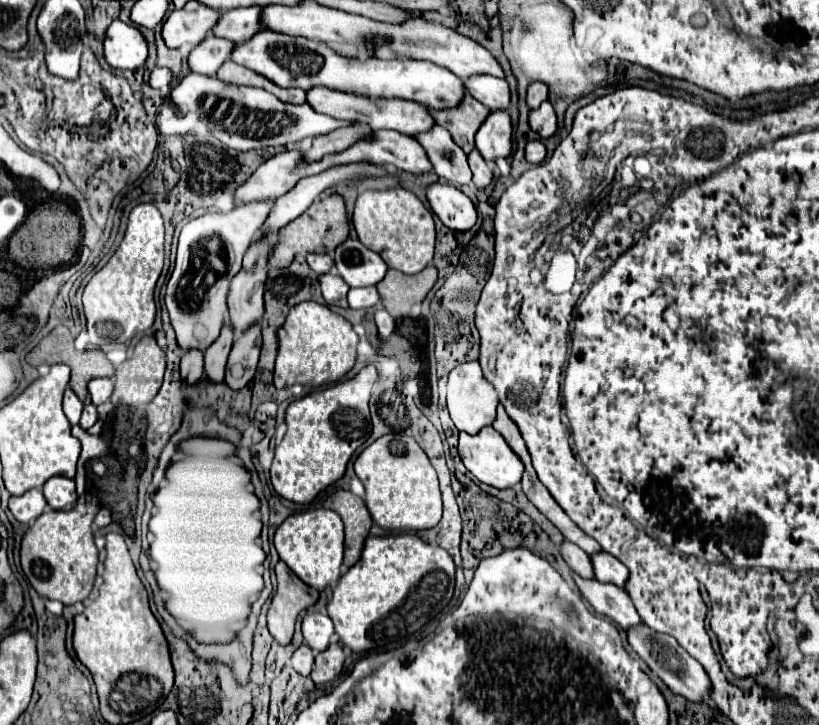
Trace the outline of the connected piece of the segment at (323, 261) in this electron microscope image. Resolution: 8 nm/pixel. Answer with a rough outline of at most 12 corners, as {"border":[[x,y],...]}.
{"border":[[308,253],[310,269],[318,275],[330,273],[334,259],[322,253]]}

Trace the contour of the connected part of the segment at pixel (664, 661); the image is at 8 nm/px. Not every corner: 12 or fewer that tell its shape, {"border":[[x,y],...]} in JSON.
{"border":[[646,623],[630,647],[668,689],[698,701],[710,689],[702,665],[674,637]]}

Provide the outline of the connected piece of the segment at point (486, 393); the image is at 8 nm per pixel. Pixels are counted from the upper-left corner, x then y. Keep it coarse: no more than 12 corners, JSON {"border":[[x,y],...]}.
{"border":[[478,361],[448,375],[450,417],[474,435],[494,421],[498,397]]}

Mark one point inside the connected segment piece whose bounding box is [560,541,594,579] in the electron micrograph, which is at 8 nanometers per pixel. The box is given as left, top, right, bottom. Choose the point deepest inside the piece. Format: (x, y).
(577, 560)

